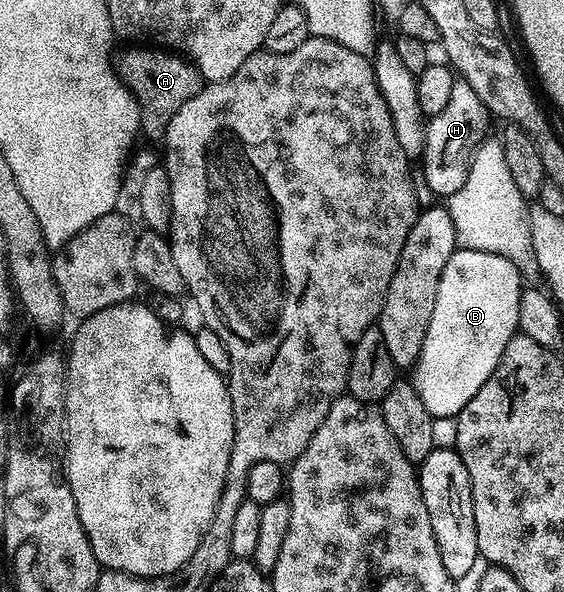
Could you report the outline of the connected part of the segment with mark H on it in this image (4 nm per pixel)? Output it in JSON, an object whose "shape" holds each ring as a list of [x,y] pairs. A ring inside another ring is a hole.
{"shape":[[[454,79],[451,86],[451,99],[439,114],[428,117],[425,126],[425,184],[437,196],[448,198],[455,194],[455,190],[463,187],[467,182],[469,161],[481,141],[486,139],[489,128],[489,112],[486,101],[471,90],[466,80]]]}

